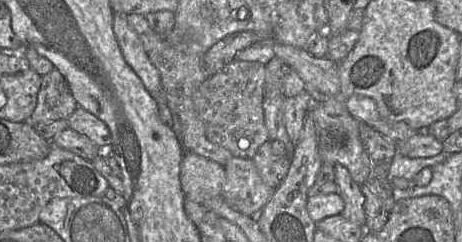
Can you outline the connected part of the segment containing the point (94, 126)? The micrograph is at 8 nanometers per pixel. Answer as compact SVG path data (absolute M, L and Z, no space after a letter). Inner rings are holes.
M80 106L67 118L67 125L67 128L87 136L101 150L108 149L111 144L111 134L108 126Z

